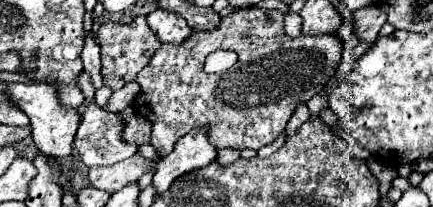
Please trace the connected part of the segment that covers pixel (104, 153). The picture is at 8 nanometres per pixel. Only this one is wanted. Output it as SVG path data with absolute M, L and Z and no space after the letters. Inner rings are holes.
M81 73L78 78L78 84L85 97L86 111L80 119L80 127L74 139L74 147L80 153L80 159L84 161L86 167L94 167L94 165L114 165L118 161L128 159L132 153L138 151L136 145L126 143L122 139L124 133L124 121L116 115L116 113L106 113L104 109L100 109L95 101L95 88L89 81L90 77L86 73Z

